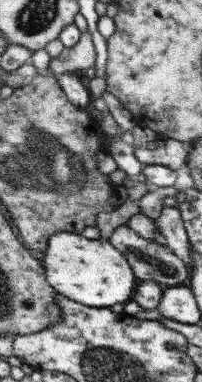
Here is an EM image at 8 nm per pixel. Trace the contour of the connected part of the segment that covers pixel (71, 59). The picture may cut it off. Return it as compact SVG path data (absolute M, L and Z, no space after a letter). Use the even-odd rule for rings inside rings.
M88 31L81 32L76 46L65 47L58 58L49 61L49 67L55 74L73 73L77 69L92 69L97 61L97 49Z

